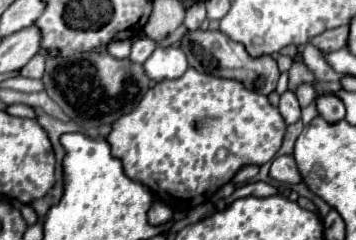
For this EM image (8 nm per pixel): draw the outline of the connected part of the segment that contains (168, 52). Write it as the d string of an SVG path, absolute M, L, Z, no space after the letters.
M157 45L151 57L143 63L145 73L153 81L165 79L179 79L187 71L187 57L179 47L161 47Z

